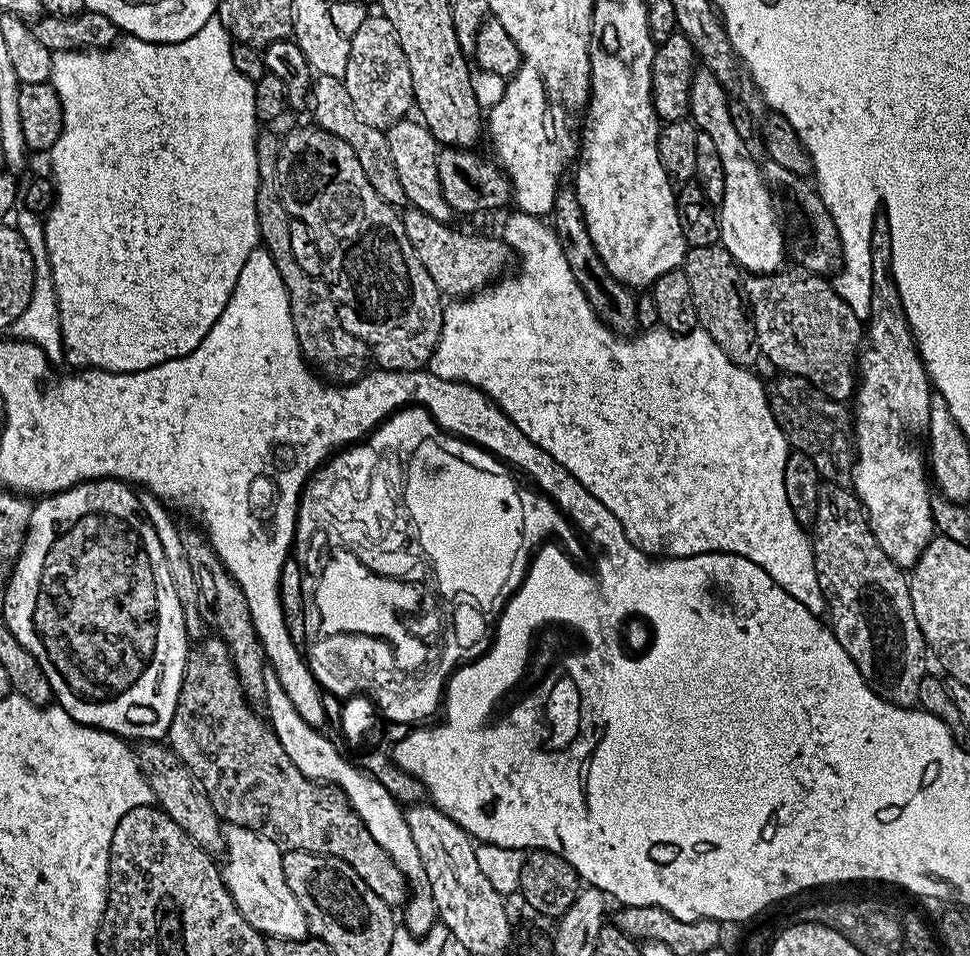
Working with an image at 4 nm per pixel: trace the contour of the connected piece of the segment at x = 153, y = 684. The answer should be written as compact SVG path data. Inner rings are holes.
M87 480L85 484L76 484L65 492L37 499L30 514L28 533L24 535L24 549L16 559L16 569L8 579L8 586L3 589L2 596L2 619L10 626L14 638L18 638L18 642L22 642L22 646L26 646L26 650L38 658L38 666L42 666L52 687L55 703L64 708L70 718L80 724L89 724L91 728L112 732L128 742L160 742L167 737L174 710L178 706L178 694L182 690L182 678L190 651L190 629L184 621L184 611L174 590L174 582L170 582L170 570L162 554L162 542L158 542L158 534L154 534L152 523L140 509L139 495L125 481Z

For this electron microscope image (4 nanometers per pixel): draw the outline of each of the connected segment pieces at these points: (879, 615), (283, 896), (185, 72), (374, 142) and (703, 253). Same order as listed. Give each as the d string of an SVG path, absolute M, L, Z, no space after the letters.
M821 483L815 528L812 556L816 560L818 586L824 595L826 616L832 633L838 638L842 650L850 654L854 666L858 666L864 682L870 685L874 694L899 708L913 707L918 701L918 686L929 671L929 653L926 651L922 630L914 618L905 569L886 558L886 550L878 546L878 538L874 538L870 530L868 516L864 513L860 500L849 489L837 484Z
M228 826L224 828L223 855L224 885L228 887L228 893L238 906L242 918L246 918L250 926L254 926L268 938L277 936L291 940L309 939L308 916L302 906L298 906L298 898L290 894L290 886L286 886L282 870L284 857L281 848L274 841L251 832L249 828Z
M210 22L202 26L198 34L173 44L124 38L110 48L52 53L50 83L62 102L62 134L58 134L58 142L54 142L50 153L50 179L55 184L55 200L46 212L44 237L58 294L64 347L69 353L85 356L93 368L103 368L106 372L141 372L190 354L206 334L210 334L222 310L226 310L246 260L258 247L256 195L260 175L256 153L258 121L254 110L256 86L234 67L233 43L226 26Z
M317 75L310 89L310 104L316 107L316 116L319 127L325 128L330 134L342 138L354 154L358 154L358 162L362 162L363 174L370 181L378 194L387 204L395 208L404 208L409 205L402 182L398 179L398 172L394 170L394 158L390 158L390 146L385 129L370 126L363 121L354 108L353 99L346 90L343 79L338 76Z
M721 243L698 246L685 251L682 269L690 282L699 327L714 338L718 350L722 350L730 362L751 369L752 363L761 359L761 354L752 314L742 291L742 269L736 259Z

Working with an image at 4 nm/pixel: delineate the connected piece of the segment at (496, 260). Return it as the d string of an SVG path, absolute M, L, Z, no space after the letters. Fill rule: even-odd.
M409 207L402 219L422 266L426 266L426 274L434 278L445 297L471 298L497 283L509 271L508 263L511 260L513 263L512 247L504 243L503 239L496 237L495 240L492 236L471 236L468 232L459 232L458 229L451 228L451 223L430 218L414 207Z

